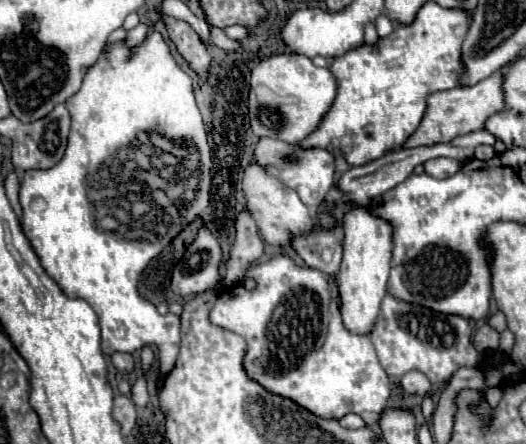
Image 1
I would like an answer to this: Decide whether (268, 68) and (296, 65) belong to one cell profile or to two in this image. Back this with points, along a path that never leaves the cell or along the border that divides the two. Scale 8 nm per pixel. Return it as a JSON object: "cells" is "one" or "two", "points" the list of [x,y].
{"cells":"one","points":[[281,69]]}

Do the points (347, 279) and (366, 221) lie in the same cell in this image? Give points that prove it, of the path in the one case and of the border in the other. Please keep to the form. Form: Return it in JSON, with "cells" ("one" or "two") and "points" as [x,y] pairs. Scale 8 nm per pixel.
{"cells":"one","points":[[364,270]]}

